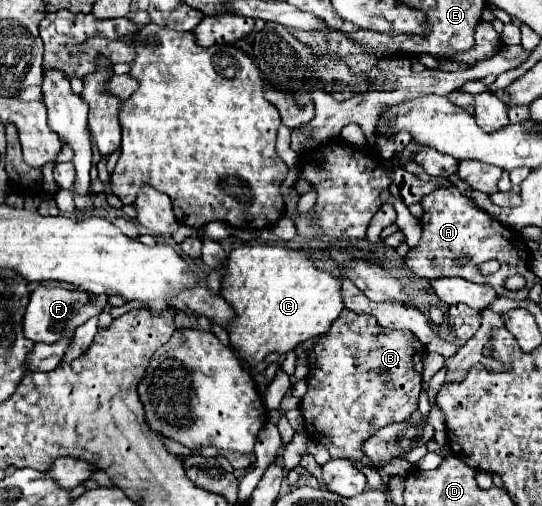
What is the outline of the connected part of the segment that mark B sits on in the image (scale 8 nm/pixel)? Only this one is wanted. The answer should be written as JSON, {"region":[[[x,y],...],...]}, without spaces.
{"region":[[[344,309],[332,323],[330,331],[316,337],[312,351],[308,353],[308,393],[300,401],[304,415],[304,431],[310,439],[320,441],[330,457],[362,459],[360,445],[372,437],[380,427],[396,421],[410,419],[418,411],[418,395],[422,389],[422,359],[424,345],[408,329],[384,329],[370,315],[356,315],[356,311]]]}

